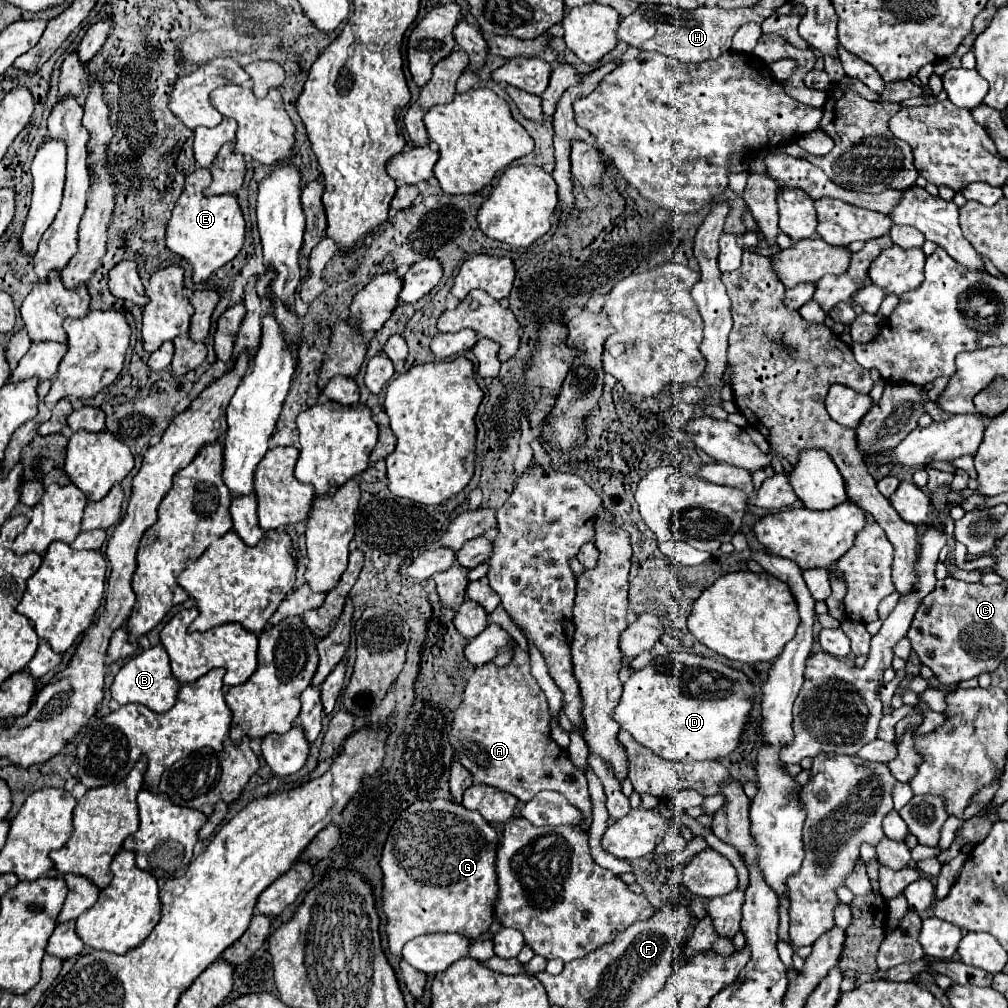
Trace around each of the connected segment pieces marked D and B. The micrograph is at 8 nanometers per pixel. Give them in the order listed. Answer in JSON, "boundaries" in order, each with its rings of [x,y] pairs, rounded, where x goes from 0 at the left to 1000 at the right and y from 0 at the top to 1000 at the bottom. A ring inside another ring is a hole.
{"boundaries":[[[[663,648],[659,652],[649,652],[641,662],[629,666],[621,674],[619,688],[609,701],[609,715],[615,719],[615,723],[623,725],[631,737],[639,739],[657,753],[669,757],[688,757],[700,753],[708,755],[724,749],[732,741],[734,729],[746,703],[746,693],[748,682],[736,666],[685,648]]],[[[155,640],[155,642],[141,646],[139,650],[133,650],[131,654],[127,654],[121,660],[121,664],[113,672],[109,688],[111,688],[111,693],[117,695],[119,699],[139,697],[139,699],[151,703],[153,707],[165,707],[167,703],[173,701],[173,695],[175,695],[173,691],[175,691],[177,684],[179,684],[179,678],[171,672],[167,648],[163,646],[161,640]]]]}

